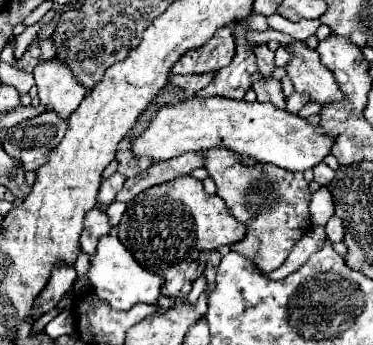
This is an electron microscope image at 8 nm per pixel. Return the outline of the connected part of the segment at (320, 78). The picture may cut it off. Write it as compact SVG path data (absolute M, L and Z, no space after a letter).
M290 41L288 45L284 45L284 49L290 53L286 75L292 79L296 91L308 93L310 99L318 101L320 105L342 99L336 79L320 63L318 51L308 49L304 41Z

